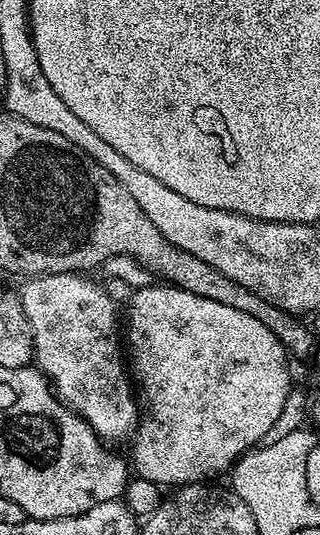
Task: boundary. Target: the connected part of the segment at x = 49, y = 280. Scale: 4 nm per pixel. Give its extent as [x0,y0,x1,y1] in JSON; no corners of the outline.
[20,272,140,444]

